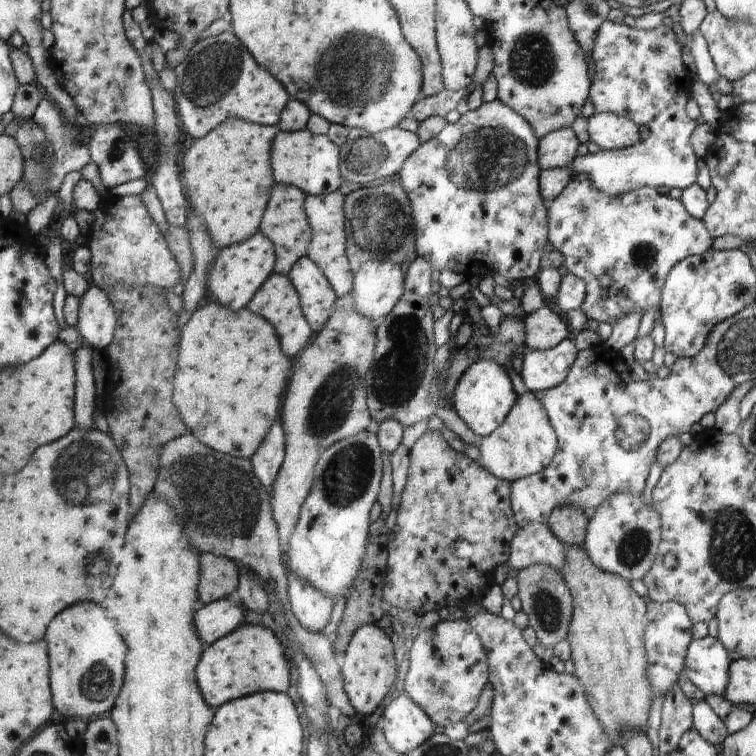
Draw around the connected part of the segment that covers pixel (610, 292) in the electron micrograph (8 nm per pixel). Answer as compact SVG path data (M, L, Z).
M574 176L566 185L566 188L564 188L564 190L562 190L562 192L552 201L550 214L552 246L564 256L564 265L567 268L567 272L581 278L584 281L584 284L586 284L586 298L581 306L582 312L584 312L590 320L607 322L610 325L616 324L619 318L622 318L624 314L638 310L638 312L642 312L643 315L645 312L648 312L648 310L652 310L652 308L656 310L655 320L660 320L662 292L667 274L674 268L674 265L678 264L683 258L704 254L709 249L712 249L712 246L714 245L714 237L707 229L705 222L702 222L702 220L697 218L692 218L692 215L688 214L687 207L683 205L683 202L680 202L680 199L672 199L668 194L660 194L652 186L646 186L636 190L628 190L625 195L620 194L620 196L606 195L604 190L596 190L596 186L592 185L588 178Z

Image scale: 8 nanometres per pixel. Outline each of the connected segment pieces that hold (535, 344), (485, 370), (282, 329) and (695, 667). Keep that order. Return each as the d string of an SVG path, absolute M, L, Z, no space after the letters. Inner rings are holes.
M548 303L523 318L526 327L526 346L532 350L548 350L568 339L568 326L548 308Z
M478 359L462 374L449 400L452 408L466 423L466 426L478 436L490 437L492 432L504 422L504 418L510 414L512 406L517 402L512 380L508 378L504 369L492 360Z
M272 273L254 294L254 298L248 302L246 306L254 314L261 315L268 320L275 327L280 338L283 351L292 356L296 356L300 352L300 348L306 346L306 342L310 340L310 326L308 321L304 318L300 297L294 286L292 286L291 279L287 275Z
M706 635L687 649L684 675L706 696L725 696L730 684L730 658L718 637Z

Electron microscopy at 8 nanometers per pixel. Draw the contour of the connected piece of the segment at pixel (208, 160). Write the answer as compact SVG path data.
M227 118L206 137L193 139L191 146L185 147L181 172L185 197L202 216L216 248L239 245L259 232L260 218L274 186L270 159L272 140L278 129Z

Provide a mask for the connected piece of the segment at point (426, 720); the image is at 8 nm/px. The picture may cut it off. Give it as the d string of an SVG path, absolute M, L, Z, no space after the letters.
M400 688L400 695L381 711L384 716L382 732L388 746L398 754L408 754L430 741L431 717L415 702L415 699Z

